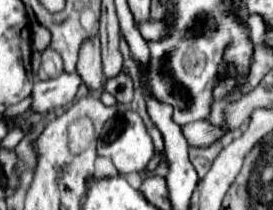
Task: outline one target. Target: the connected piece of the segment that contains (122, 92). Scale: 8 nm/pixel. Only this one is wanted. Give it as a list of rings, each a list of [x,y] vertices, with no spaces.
[[[121,72],[119,76],[107,80],[107,92],[113,94],[117,102],[129,104],[133,100],[133,80],[125,72]]]

